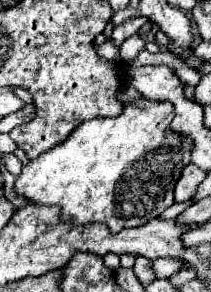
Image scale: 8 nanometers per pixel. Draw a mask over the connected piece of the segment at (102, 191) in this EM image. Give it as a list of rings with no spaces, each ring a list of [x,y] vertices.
[[[138,98],[138,100],[130,100],[124,104],[124,110],[120,116],[114,118],[96,118],[96,120],[86,120],[80,126],[76,126],[76,130],[72,130],[72,134],[58,146],[46,150],[44,154],[40,154],[36,160],[28,162],[22,168],[22,174],[16,178],[16,192],[24,198],[28,198],[32,204],[48,204],[48,206],[60,206],[62,208],[62,220],[70,222],[70,224],[78,224],[78,226],[86,226],[86,224],[94,224],[94,222],[102,222],[106,224],[112,232],[120,232],[122,228],[132,228],[132,226],[142,226],[142,222],[148,222],[150,218],[158,218],[168,206],[174,204],[174,184],[182,174],[182,168],[186,164],[190,164],[190,154],[194,148],[194,140],[186,138],[178,132],[174,132],[170,128],[170,122],[174,118],[174,106],[170,102],[160,102],[160,100],[148,100],[148,98]]]

